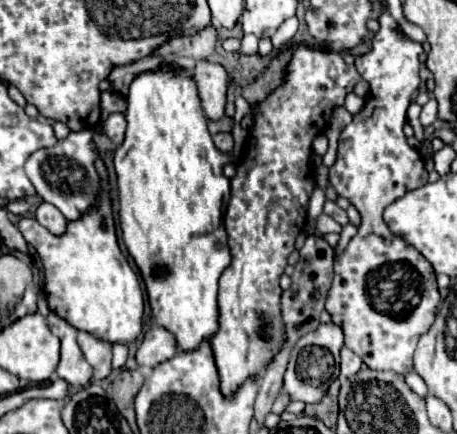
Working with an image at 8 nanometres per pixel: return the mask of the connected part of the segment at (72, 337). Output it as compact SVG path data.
M55 312L47 316L49 330L61 340L61 362L57 366L59 378L67 380L71 386L83 388L91 382L93 368L85 360L79 344L77 344L77 328L73 328L67 320L61 320Z

